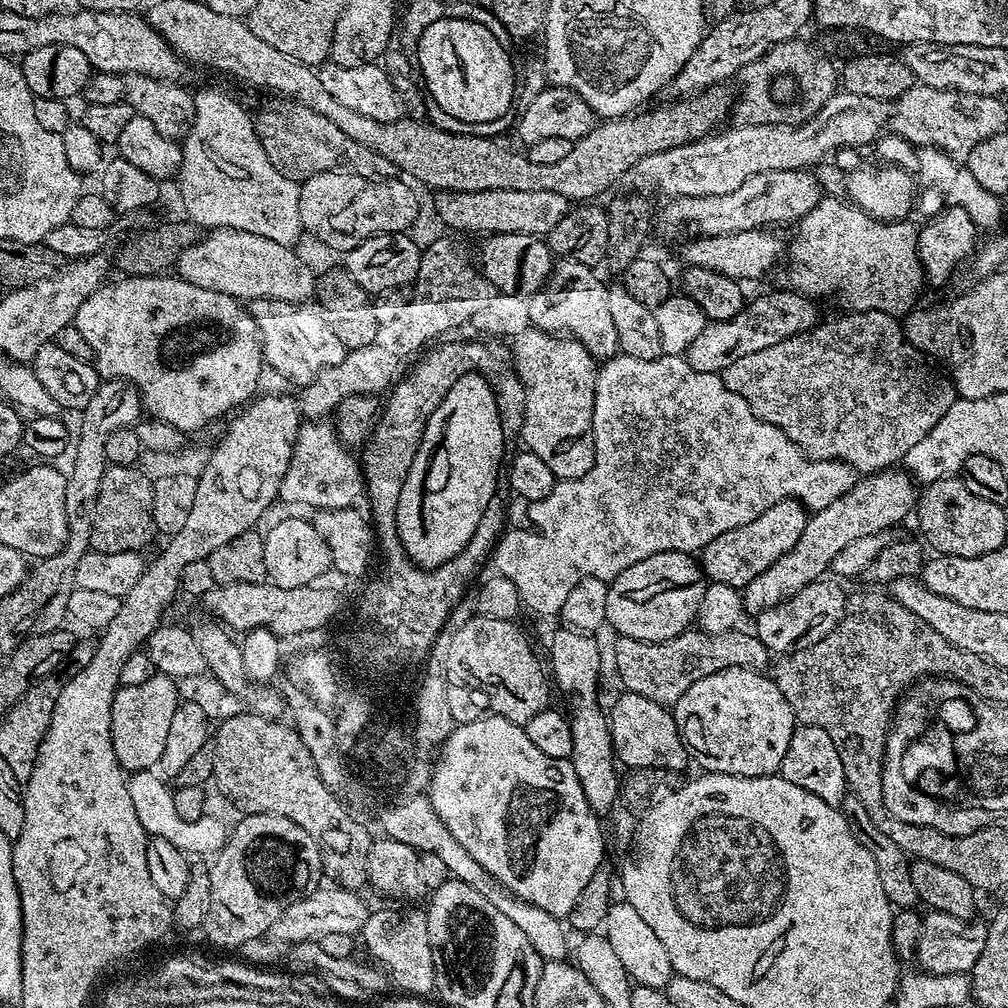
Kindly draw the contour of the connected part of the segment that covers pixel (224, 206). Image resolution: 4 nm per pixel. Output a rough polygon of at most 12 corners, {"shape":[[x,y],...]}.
{"shape":[[226,92],[193,95],[183,215],[201,230],[302,236],[300,184]]}

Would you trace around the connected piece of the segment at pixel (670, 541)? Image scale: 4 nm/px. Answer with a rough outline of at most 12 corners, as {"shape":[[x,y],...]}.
{"shape":[[617,354],[596,457],[495,571],[555,617],[582,578],[699,553],[858,479],[723,375]]}

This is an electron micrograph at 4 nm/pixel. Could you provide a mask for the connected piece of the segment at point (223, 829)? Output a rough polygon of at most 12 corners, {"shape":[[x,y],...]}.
{"shape":[[152,770],[128,776],[149,837],[196,858],[228,843],[229,825],[186,822],[173,789]]}

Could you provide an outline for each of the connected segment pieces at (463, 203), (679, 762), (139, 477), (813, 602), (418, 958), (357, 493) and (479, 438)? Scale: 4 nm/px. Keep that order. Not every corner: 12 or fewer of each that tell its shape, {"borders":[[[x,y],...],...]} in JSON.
{"borders":[[[550,190],[437,191],[460,232],[547,237],[570,201]],[[621,691],[607,713],[625,769],[683,773],[671,711]],[[105,467],[92,548],[137,552],[151,540],[153,479]],[[832,578],[755,613],[769,653],[822,642],[848,601]],[[369,911],[362,939],[401,993],[436,991],[428,914]],[[327,419],[296,435],[279,499],[359,505],[361,461]],[[458,377],[402,482],[396,536],[442,566],[498,495],[496,395]]]}

